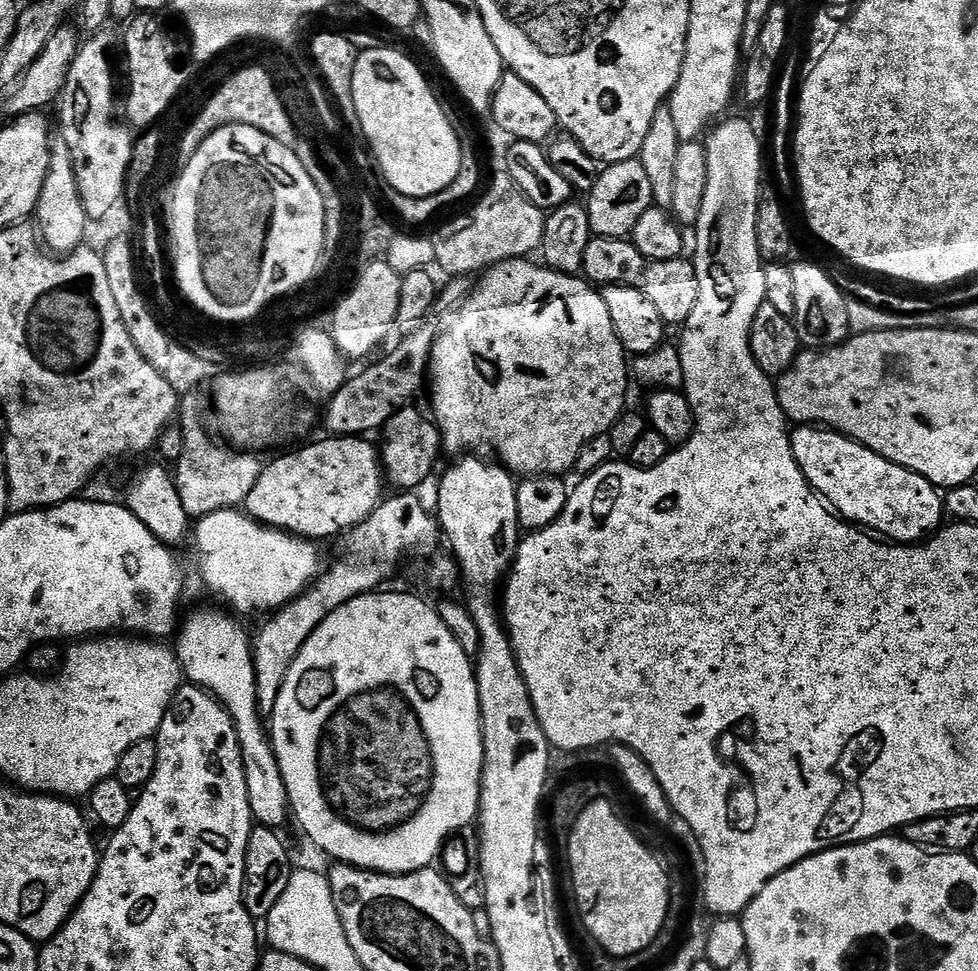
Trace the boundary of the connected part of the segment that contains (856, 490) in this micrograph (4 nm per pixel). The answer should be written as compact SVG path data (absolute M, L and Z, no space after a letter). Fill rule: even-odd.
M796 426L791 429L790 435L792 453L802 474L843 519L869 533L879 534L885 541L897 544L914 544L923 541L941 527L940 519L945 519L946 516L941 493L936 485L922 478L917 472L906 470L882 458L874 450L862 446L858 441L823 426Z

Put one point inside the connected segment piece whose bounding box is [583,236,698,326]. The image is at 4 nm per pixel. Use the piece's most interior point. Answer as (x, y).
(672, 285)

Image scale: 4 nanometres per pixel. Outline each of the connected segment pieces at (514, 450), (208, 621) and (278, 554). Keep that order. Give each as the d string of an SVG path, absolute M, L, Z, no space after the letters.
M525 258L523 260L507 260L501 264L495 264L494 267L487 269L483 273L480 285L471 289L470 295L459 308L455 309L451 313L448 325L443 329L439 329L436 341L432 344L432 356L430 359L430 386L432 382L432 412L431 415L434 417L434 423L437 428L440 429L442 437L442 448L445 453L448 452L460 452L463 453L465 450L472 450L475 444L480 444L483 440L493 440L496 443L496 448L500 451L500 457L498 457L499 463L503 467L507 468L509 472L513 474L519 474L521 477L526 476L558 476L563 477L564 472L572 472L576 467L576 459L578 454L582 450L582 446L586 446L586 442L590 442L590 438L598 438L599 436L607 434L609 430L614 426L614 422L626 411L626 404L624 399L628 396L628 380L630 381L630 360L626 355L622 342L618 342L618 334L614 334L614 322L610 322L610 314L606 310L606 302L604 301L603 295L587 279L581 278L580 276L567 276L561 272L555 272L550 267L541 266L539 263L531 264L531 259Z
M200 608L188 617L185 615L174 636L176 660L187 683L209 692L232 719L244 763L246 794L250 798L253 821L265 828L280 830L290 820L288 791L272 749L269 729L258 710L252 640L244 633L243 626L239 624L241 621L235 615L224 612L216 608Z
M223 508L221 512L199 517L195 521L190 540L191 543L196 543L196 564L200 567L201 582L218 599L225 600L229 604L227 607L241 617L252 616L255 612L271 614L276 609L283 608L300 595L322 571L320 552L316 549L319 547L313 541L303 536L293 536L278 528L269 528L240 510Z

